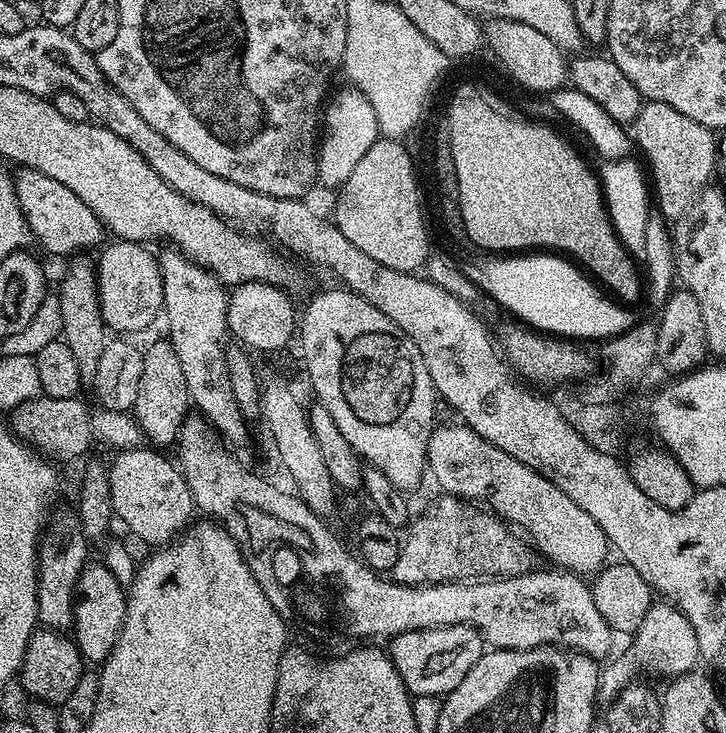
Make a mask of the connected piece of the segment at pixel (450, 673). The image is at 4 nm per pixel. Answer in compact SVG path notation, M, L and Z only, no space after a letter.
M451 624L445 628L423 628L398 634L387 641L386 651L412 696L439 696L443 698L454 691L458 682L462 682L462 678L466 678L466 674L470 674L470 670L484 655L486 645L483 636L476 628L471 628L469 624Z

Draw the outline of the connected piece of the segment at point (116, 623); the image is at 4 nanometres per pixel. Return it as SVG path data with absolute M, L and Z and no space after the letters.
M102 562L85 565L76 584L75 618L72 636L81 656L87 663L102 664L113 649L125 620L127 593L114 574Z

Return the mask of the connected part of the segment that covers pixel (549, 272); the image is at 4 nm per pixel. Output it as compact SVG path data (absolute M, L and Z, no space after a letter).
M569 259L517 260L511 263L492 264L488 260L476 260L476 264L462 264L469 281L485 294L490 294L500 305L522 318L523 323L540 332L572 340L578 338L602 338L617 336L637 323L638 316L626 310L625 305L604 293L597 283Z

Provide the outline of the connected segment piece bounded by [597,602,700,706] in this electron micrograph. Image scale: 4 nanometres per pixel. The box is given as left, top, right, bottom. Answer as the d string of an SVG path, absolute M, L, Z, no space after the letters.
M654 602L631 640L632 646L612 662L605 663L600 671L597 701L601 705L611 704L626 685L635 683L639 678L654 676L668 680L693 671L699 663L698 636L694 633L694 626L670 602Z

